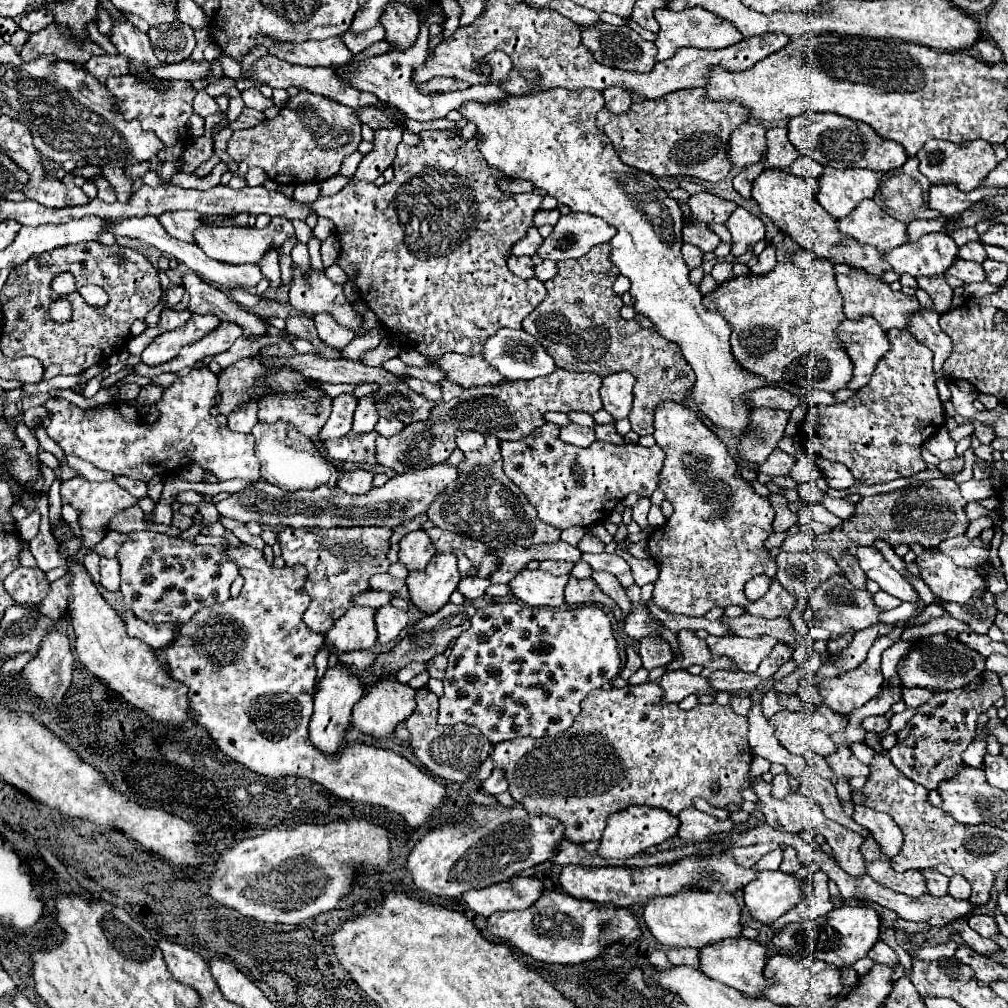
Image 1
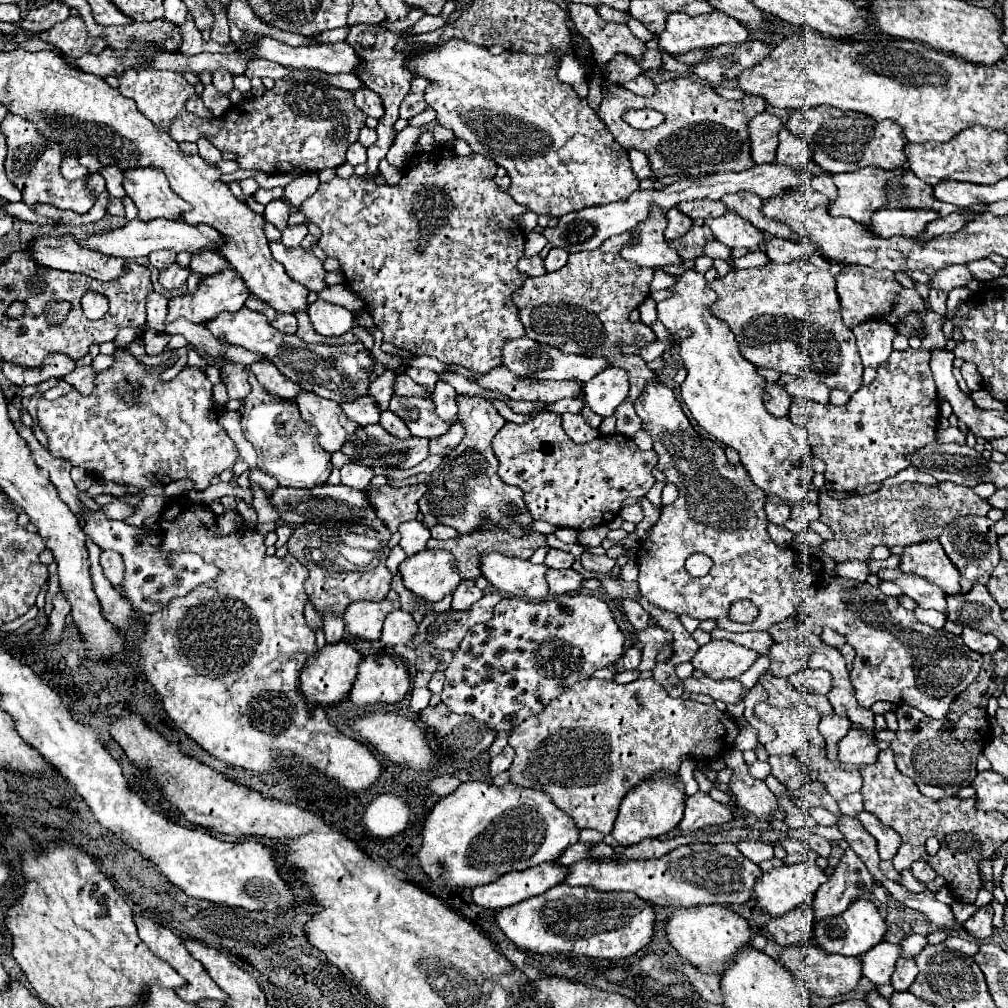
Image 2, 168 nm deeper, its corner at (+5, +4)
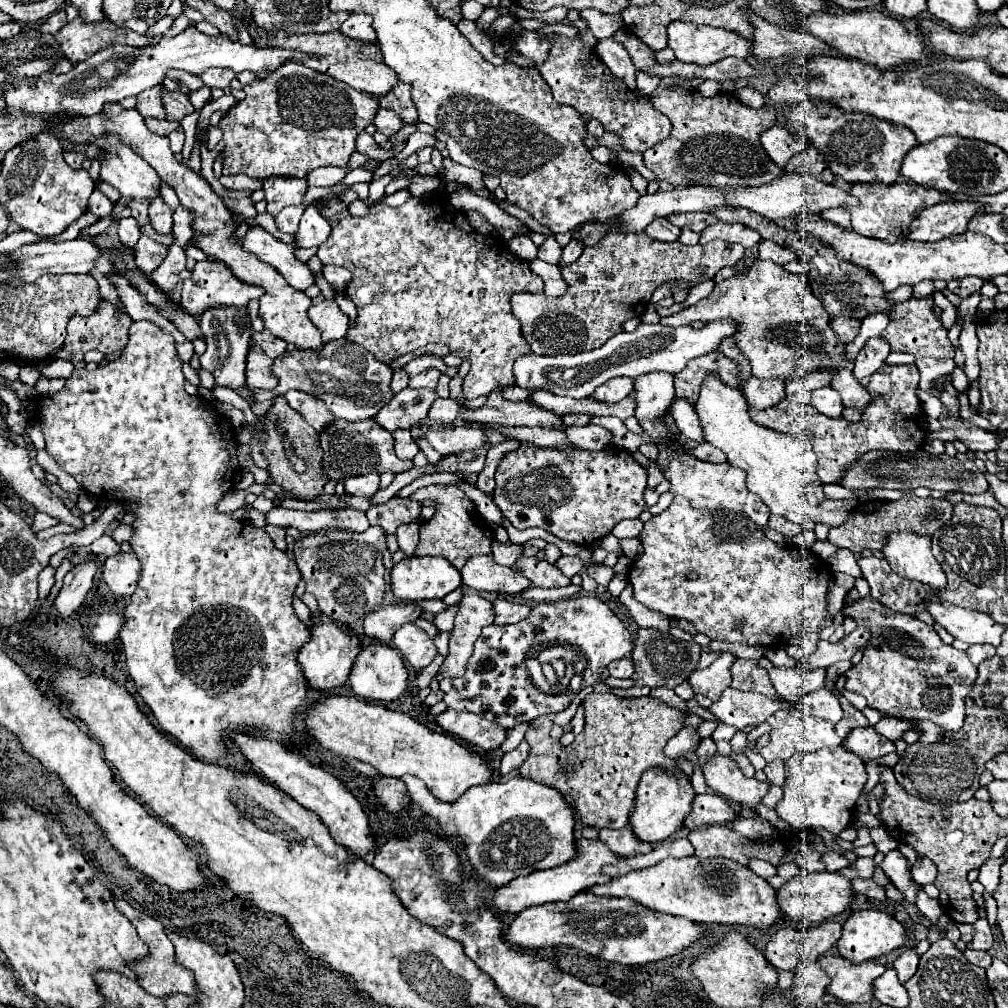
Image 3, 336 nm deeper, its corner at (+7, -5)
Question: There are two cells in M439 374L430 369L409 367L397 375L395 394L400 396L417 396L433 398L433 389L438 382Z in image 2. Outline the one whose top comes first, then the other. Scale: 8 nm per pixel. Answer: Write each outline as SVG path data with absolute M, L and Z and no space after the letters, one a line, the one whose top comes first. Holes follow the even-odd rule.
M409 367L404 372L408 375L408 377L410 377L410 379L412 379L412 381L425 386L425 388L430 390L430 392L433 392L436 382L438 382L439 379L439 374L434 373L434 371L427 368L419 369L416 367Z
M404 371L397 375L395 384L395 394L400 396L417 396L421 398L433 398L433 392L415 381L412 381Z

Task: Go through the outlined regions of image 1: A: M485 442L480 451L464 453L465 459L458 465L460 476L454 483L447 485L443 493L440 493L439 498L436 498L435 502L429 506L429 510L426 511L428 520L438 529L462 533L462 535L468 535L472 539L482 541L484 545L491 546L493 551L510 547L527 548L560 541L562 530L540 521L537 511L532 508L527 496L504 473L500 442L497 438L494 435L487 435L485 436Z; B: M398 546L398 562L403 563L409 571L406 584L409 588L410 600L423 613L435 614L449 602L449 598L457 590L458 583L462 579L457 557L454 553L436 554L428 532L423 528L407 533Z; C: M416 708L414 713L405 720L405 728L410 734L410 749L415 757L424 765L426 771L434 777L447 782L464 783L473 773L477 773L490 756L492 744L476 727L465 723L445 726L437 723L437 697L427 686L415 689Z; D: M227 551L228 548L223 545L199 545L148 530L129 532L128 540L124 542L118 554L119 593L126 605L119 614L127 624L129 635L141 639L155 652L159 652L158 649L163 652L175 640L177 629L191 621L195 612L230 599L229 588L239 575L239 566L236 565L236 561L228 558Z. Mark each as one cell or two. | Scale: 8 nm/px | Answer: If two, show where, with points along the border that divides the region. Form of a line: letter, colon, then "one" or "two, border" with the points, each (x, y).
A: one
B: two, border (435, 553), (423, 568), (409, 572)
C: one
D: two, border (125, 609), (129, 609), (145, 622), (171, 622), (177, 628)

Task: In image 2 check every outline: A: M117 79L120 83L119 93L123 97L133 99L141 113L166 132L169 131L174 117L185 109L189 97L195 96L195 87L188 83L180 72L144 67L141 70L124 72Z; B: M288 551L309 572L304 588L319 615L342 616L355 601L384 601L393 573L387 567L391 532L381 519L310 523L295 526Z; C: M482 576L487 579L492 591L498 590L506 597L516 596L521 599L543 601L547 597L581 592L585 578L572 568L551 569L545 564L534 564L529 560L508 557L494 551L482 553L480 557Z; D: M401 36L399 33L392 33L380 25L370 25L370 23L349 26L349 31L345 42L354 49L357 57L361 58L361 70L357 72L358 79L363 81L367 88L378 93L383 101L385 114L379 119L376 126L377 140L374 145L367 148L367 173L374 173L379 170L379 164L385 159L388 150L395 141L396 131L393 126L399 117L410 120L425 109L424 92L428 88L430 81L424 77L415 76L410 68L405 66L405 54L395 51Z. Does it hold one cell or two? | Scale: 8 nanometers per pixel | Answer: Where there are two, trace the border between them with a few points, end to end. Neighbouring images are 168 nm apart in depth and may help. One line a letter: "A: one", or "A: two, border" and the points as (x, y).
A: one
B: one
C: two, border (549, 568), (544, 574), (549, 596)
D: two, border (414, 75), (410, 81), (408, 91), (398, 107), (399, 116)

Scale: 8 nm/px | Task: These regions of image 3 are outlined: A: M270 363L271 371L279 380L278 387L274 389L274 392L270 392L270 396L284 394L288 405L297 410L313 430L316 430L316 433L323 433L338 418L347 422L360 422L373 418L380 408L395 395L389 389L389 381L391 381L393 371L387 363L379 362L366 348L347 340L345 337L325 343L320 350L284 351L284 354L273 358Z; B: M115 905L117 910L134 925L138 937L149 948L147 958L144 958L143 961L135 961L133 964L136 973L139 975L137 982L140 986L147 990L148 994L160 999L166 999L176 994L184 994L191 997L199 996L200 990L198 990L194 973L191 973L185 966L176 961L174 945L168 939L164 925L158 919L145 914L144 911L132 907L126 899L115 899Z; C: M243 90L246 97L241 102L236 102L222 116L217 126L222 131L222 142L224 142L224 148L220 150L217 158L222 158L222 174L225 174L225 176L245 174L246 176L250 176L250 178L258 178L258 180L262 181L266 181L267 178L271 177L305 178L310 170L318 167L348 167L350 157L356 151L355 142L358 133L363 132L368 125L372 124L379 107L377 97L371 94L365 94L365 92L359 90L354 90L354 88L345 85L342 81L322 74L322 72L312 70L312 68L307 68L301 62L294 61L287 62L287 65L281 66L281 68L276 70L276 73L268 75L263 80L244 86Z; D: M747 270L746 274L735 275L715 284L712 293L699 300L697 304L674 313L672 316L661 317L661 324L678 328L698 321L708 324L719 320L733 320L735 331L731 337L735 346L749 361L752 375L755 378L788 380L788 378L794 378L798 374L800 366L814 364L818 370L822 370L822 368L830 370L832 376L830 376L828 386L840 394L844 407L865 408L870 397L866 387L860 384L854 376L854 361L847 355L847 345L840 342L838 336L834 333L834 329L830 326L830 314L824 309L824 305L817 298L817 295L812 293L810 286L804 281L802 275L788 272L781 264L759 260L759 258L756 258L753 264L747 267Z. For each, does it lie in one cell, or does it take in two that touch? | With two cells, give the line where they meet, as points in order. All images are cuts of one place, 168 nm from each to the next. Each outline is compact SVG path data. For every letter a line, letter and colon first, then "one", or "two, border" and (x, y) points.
A: two, border (284, 394), (289, 389), (299, 389), (310, 393), (318, 397), (335, 418)
B: one
C: one
D: one

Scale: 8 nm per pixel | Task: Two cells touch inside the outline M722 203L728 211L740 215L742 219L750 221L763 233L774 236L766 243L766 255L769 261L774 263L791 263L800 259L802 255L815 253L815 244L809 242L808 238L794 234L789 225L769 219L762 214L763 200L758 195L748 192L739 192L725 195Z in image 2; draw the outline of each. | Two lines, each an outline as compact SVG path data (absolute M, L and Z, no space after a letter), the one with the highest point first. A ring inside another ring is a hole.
M739 192L725 195L721 201L726 205L728 211L733 211L733 213L740 215L742 219L750 221L752 225L763 231L763 233L769 233L779 239L799 241L802 243L809 242L808 238L794 234L794 231L791 231L789 225L764 216L762 214L763 200L758 195Z
M773 237L771 241L766 243L765 253L768 255L769 261L785 264L800 259L802 255L814 254L815 248L813 242L802 243Z

